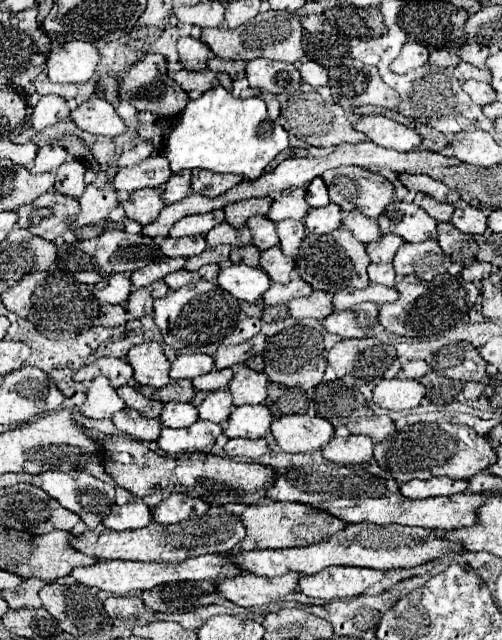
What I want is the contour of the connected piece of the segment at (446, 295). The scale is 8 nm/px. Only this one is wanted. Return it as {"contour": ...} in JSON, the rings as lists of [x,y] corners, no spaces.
{"contour":[[[440,274],[432,280],[416,280],[416,276],[404,276],[398,284],[398,300],[378,306],[378,322],[384,330],[396,336],[432,336],[454,326],[480,298],[480,288],[474,282],[466,282],[460,276]]]}

